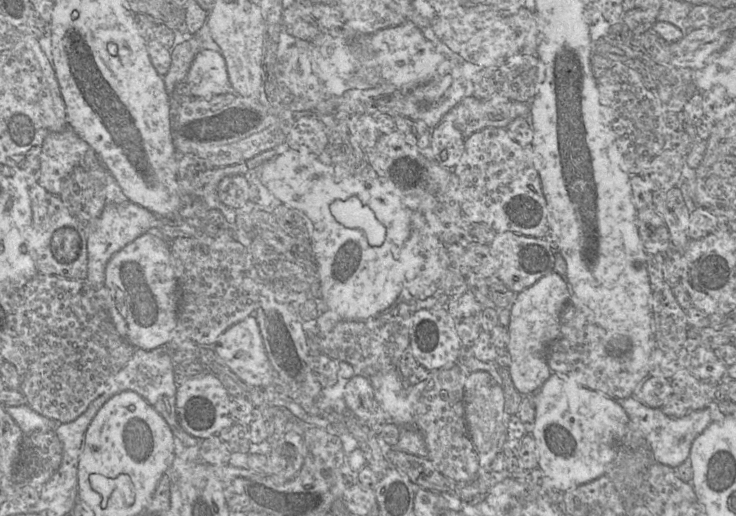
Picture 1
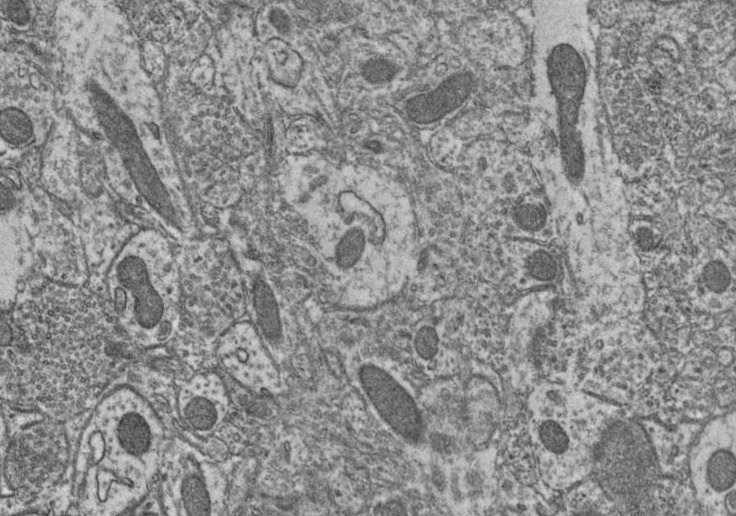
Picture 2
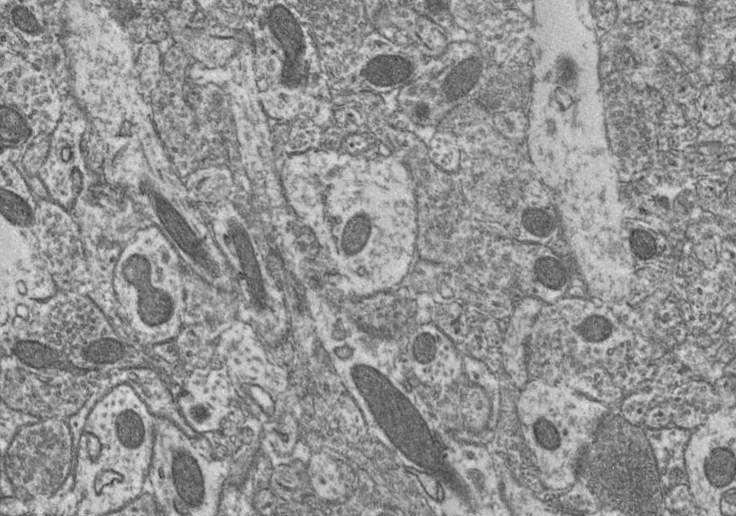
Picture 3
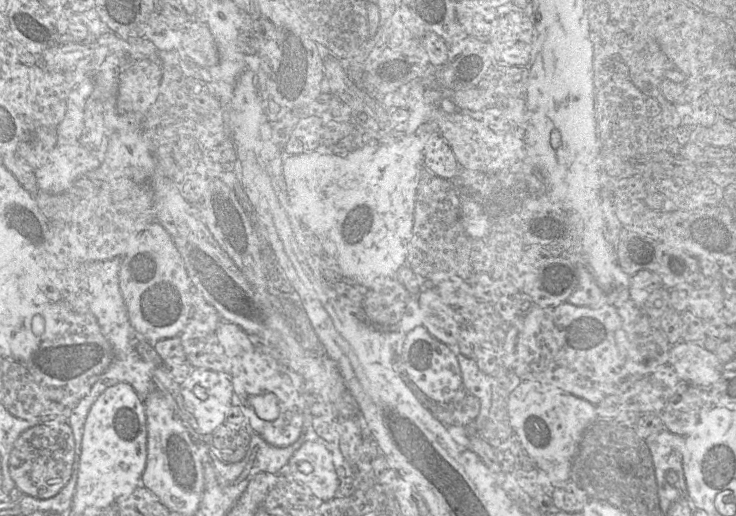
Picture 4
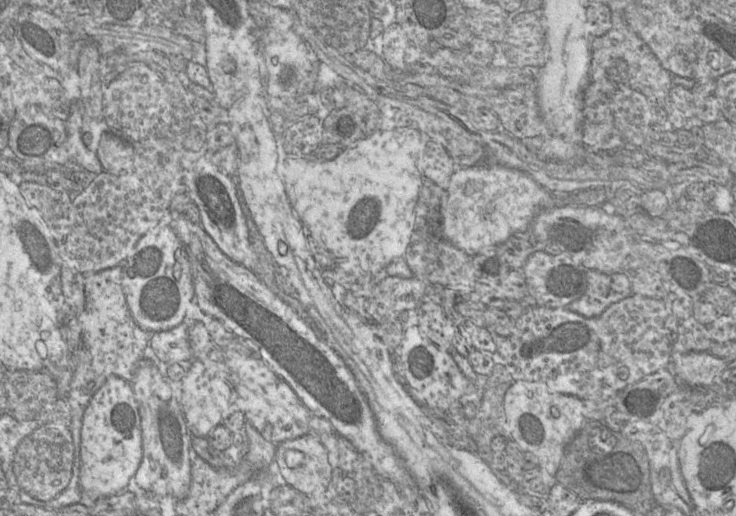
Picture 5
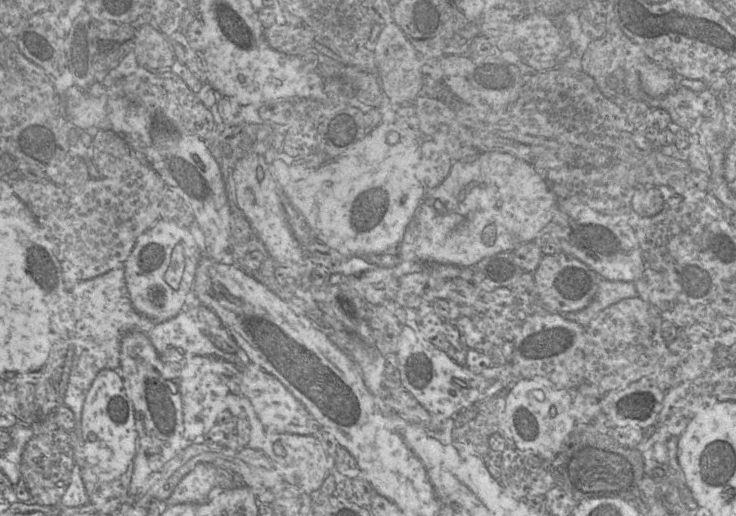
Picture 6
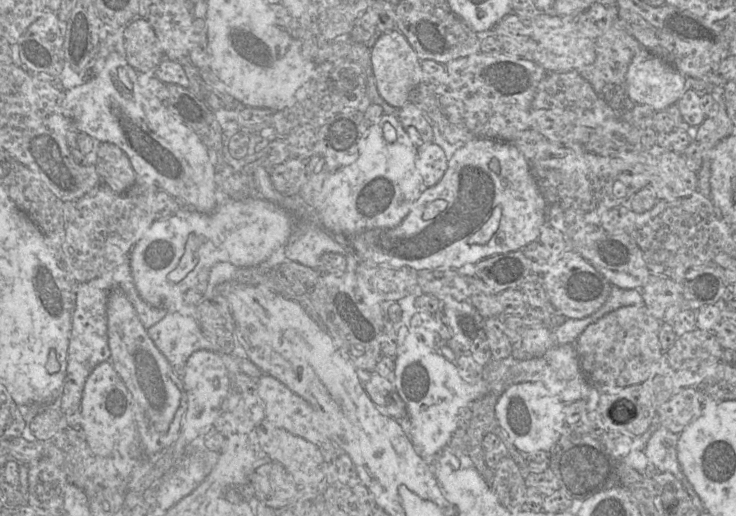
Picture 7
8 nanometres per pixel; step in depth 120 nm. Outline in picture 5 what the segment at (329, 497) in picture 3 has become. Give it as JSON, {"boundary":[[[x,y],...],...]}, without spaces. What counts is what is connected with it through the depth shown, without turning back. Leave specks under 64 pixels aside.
{"boundary":[[[313,434],[279,443],[274,461],[287,485],[300,493],[319,496],[326,492],[333,469],[326,448]]]}

